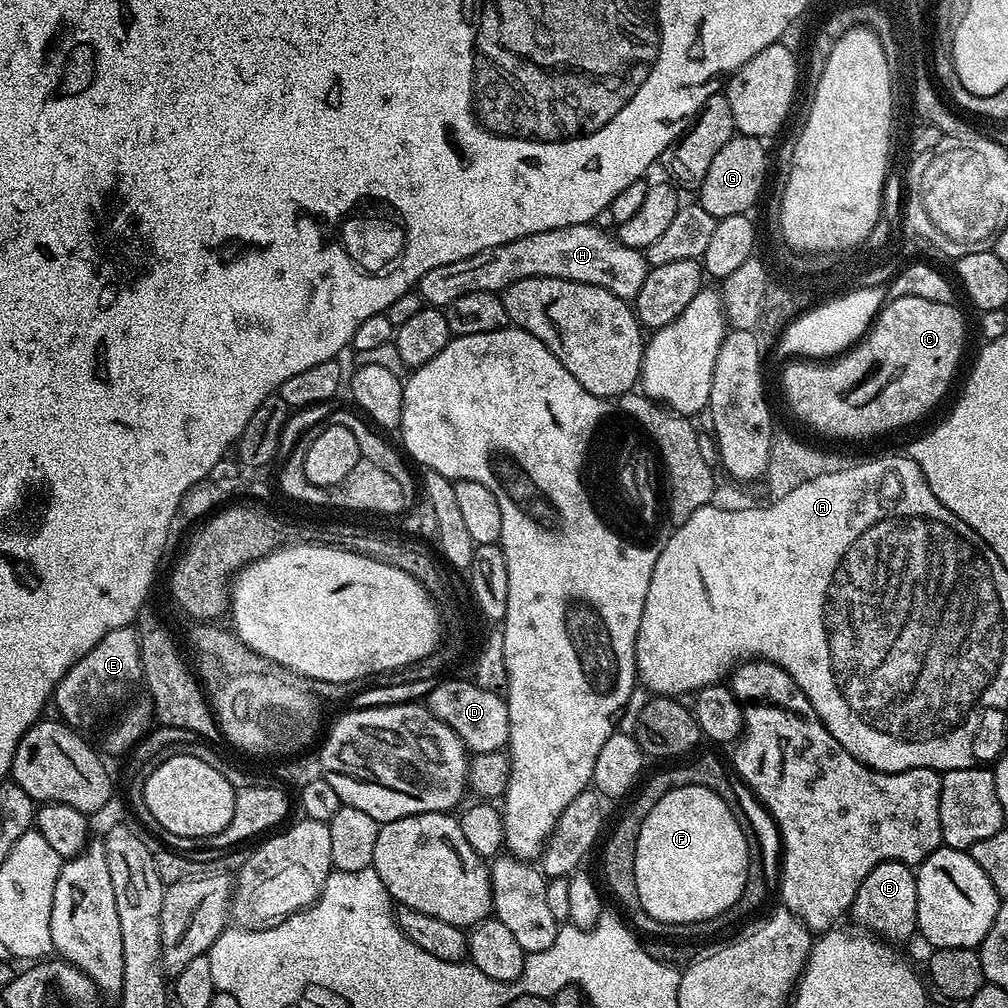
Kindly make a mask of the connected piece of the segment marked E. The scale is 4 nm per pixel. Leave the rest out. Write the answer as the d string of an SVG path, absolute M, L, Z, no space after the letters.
M135 627L110 630L56 684L54 703L60 711L60 720L77 730L92 728L103 716L108 716L124 700L124 695L142 680L140 670L140 643Z

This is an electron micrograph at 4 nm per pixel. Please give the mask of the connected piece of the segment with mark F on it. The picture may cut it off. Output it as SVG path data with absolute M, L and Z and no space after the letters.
M682 786L670 790L654 802L654 810L646 814L638 834L634 858L634 874L638 886L639 907L658 922L682 924L701 922L722 914L738 902L748 877L748 847L742 826L734 818L730 806L706 786Z

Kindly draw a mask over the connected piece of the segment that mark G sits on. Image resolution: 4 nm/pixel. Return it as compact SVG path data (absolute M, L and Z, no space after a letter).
M735 135L718 150L714 162L710 162L710 170L706 170L706 178L698 185L698 203L706 214L715 216L717 220L734 214L748 214L760 200L764 192L764 183L768 180L768 152L764 149L765 141L759 136Z

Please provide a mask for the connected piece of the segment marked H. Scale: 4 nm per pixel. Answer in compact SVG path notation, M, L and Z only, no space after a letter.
M595 223L575 224L569 228L555 228L545 232L535 232L522 238L514 238L514 242L506 242L502 246L494 246L491 250L482 250L462 262L450 262L446 266L434 266L434 270L426 270L418 285L420 299L425 305L445 309L454 298L471 292L503 293L514 282L531 276L546 278L562 278L583 284L602 286L614 295L626 301L631 301L642 290L642 282L648 277L649 263L644 259L644 253L639 248L631 248L623 244L615 235L612 236L602 229L596 228Z

